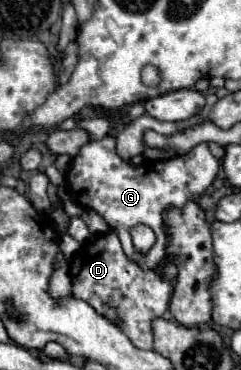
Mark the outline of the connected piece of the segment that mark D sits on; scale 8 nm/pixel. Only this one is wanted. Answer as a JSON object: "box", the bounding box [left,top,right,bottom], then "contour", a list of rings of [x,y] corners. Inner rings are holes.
{"box":[69,229,177,349],"contour":[[[115,229],[81,245],[69,261],[69,277],[73,285],[71,295],[87,301],[101,317],[113,321],[139,349],[153,349],[151,321],[161,317],[169,307],[175,275],[177,267],[173,263],[165,263],[161,273],[159,269],[139,269],[135,261],[127,261]]]}

